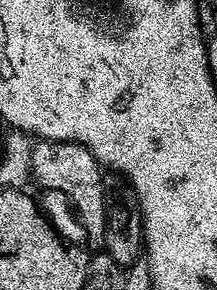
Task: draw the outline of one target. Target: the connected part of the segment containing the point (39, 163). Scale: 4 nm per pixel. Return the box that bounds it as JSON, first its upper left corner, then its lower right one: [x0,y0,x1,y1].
[30,140,107,250]

